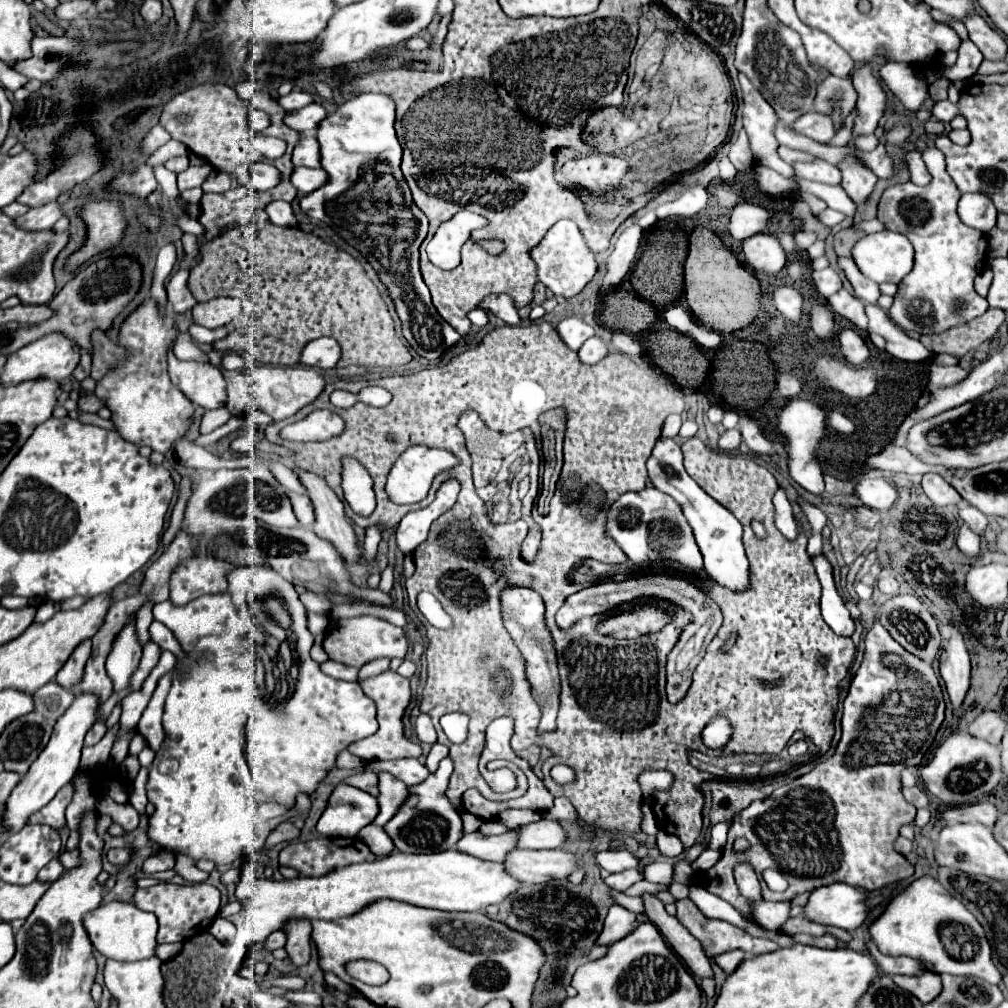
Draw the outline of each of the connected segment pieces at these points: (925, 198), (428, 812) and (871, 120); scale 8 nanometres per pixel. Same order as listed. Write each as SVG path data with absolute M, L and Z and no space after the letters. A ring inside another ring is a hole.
M927 147L923 159L933 175L931 183L925 187L917 187L915 183L887 187L877 211L877 219L883 221L887 229L903 233L915 247L915 267L899 283L889 317L901 329L913 329L921 335L941 333L987 311L987 299L979 297L973 289L973 279L985 267L987 235L961 223L957 215L961 193L945 169L943 153L937 147Z
M445 757L439 763L437 773L431 773L421 785L409 787L411 795L409 801L399 809L399 813L385 825L387 835L395 843L395 847L403 853L441 853L453 849L455 843L463 837L463 825L459 813L451 807L449 799L445 797L445 789L449 777L453 773L451 757Z
M865 63L859 69L855 69L851 79L853 79L855 91L859 93L859 99L857 99L859 115L857 115L855 127L853 127L853 137L857 137L857 135L873 133L877 129L879 119L885 113L887 95L883 91L871 63Z

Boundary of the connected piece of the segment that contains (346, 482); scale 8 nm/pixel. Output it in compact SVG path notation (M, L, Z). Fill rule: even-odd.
M355 459L343 461L343 491L353 511L373 511L375 509L373 479Z

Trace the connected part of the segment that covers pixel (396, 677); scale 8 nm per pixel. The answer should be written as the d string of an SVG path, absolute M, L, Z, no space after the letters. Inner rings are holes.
M385 671L377 677L371 677L367 681L361 683L363 691L375 701L375 707L377 707L377 721L379 721L379 729L377 733L373 733L371 737L365 737L353 745L349 745L347 749L361 757L363 761L375 761L375 759L401 759L401 757L419 757L421 755L421 747L413 741L409 741L405 737L405 727L403 727L403 715L405 715L405 709L411 701L411 687L409 687L409 681L405 677L401 677L399 673L395 671Z

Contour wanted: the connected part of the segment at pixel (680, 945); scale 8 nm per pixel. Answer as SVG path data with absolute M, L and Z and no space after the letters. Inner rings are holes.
M643 893L641 899L643 899L643 907L645 907L643 915L651 923L657 925L661 935L667 939L671 949L685 961L689 971L699 979L713 977L711 961L707 959L701 943L677 921L677 917L671 917L665 911L665 905L653 893Z

